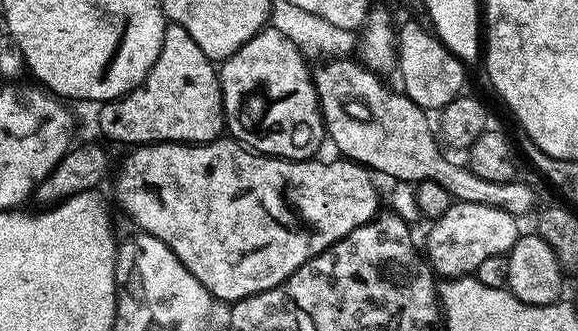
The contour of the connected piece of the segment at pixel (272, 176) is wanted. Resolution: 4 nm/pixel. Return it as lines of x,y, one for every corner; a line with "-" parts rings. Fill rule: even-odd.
216,139
207,141
204,145
189,145
182,141
160,141
154,145
137,145
130,150
131,153
114,170
115,173
115,201
123,208
123,213
135,224
136,230
153,235
181,259
181,263
191,272
193,279
209,291
216,302
227,301
234,303
245,299
249,295
257,295
285,283
293,271
297,271
309,259
323,253
333,243
337,243
349,231
369,223
380,212
379,189
375,186
376,178
372,170
365,165
358,165
356,161
338,159
339,161
319,161
308,159
305,161
290,161
284,157
266,157
264,153
257,153
247,148
240,141
234,139

